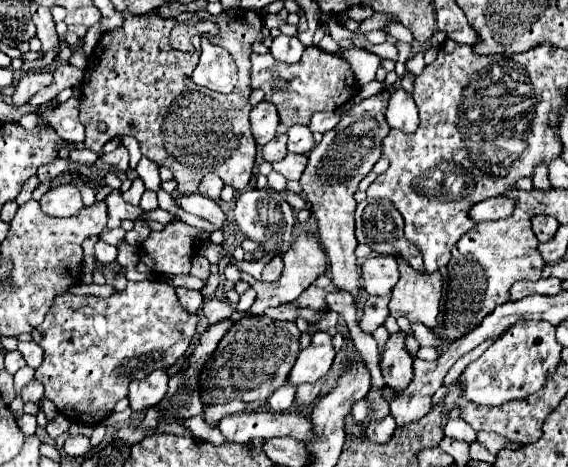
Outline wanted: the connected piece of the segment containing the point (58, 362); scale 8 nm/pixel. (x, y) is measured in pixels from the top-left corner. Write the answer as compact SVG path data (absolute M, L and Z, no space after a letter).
M162 281L128 283L126 291L108 299L92 295L60 295L48 311L44 323L32 331L34 341L44 349L44 363L36 369L36 379L44 385L44 395L54 401L60 413L84 425L96 425L106 419L114 405L128 395L132 379L144 377L154 369L172 367L188 349L196 333L198 317L178 305L174 287Z

